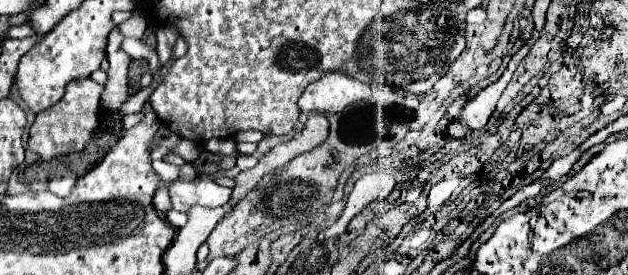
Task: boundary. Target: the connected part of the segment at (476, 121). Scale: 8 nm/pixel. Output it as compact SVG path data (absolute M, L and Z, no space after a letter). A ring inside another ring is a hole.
M529 45L523 47L523 49L519 49L519 51L513 55L513 59L511 59L507 71L501 75L501 79L495 81L495 83L489 85L489 87L485 87L485 89L483 89L475 99L471 99L471 101L467 103L467 107L461 111L461 123L463 123L469 131L477 131L477 129L483 129L483 127L487 125L491 113L495 111L495 105L497 105L501 93L503 93L505 87L509 85L509 81L511 81L515 69L517 69L519 63L525 59L527 51L529 51Z

